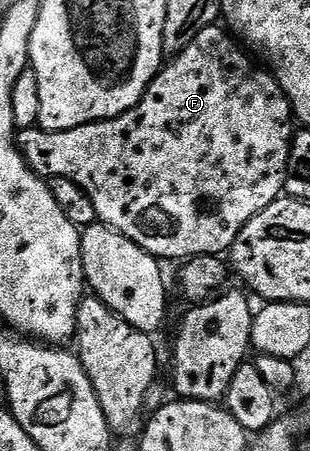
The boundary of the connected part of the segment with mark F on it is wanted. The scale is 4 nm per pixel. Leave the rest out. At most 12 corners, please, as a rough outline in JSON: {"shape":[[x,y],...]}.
{"shape":[[223,27],[16,147],[161,262],[281,199],[292,103]]}

